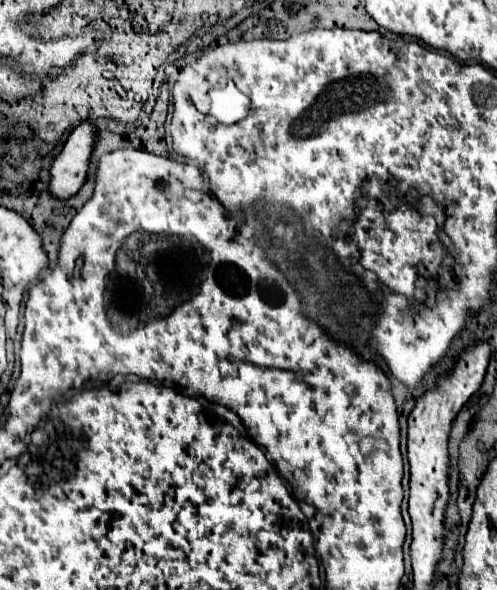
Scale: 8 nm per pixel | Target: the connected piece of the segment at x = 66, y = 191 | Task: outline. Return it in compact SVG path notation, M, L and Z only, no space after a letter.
M80 123L68 137L62 153L54 159L50 175L50 193L58 199L68 199L84 185L88 177L90 155L98 143L98 127Z

